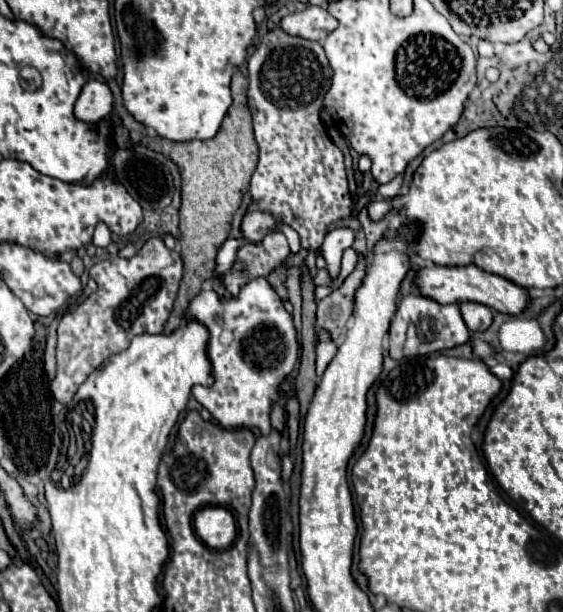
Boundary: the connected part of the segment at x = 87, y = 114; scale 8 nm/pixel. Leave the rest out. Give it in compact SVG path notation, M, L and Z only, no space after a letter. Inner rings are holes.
M90 79L84 85L84 89L76 101L74 113L80 121L96 123L112 113L112 103L114 103L114 99L112 99L110 87L104 81Z

